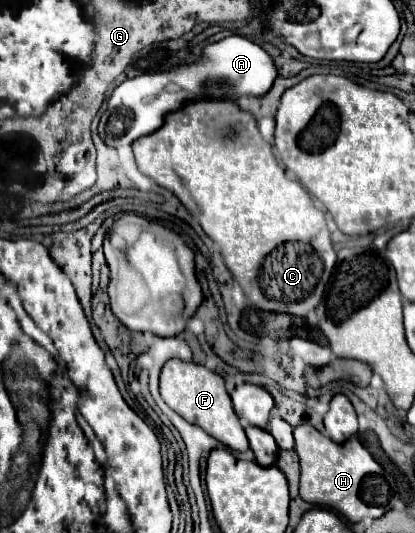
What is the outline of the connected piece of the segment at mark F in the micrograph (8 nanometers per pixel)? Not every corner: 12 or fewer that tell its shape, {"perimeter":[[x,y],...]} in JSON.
{"perimeter":[[179,358],[161,370],[161,398],[231,450],[247,436],[223,378]]}

